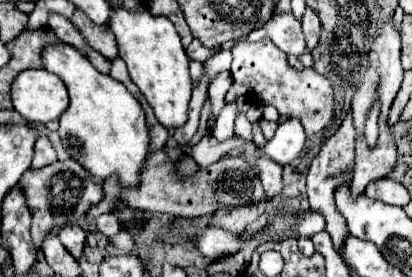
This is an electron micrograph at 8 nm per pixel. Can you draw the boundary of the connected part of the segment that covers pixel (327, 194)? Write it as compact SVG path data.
M348 111L340 129L334 133L334 137L330 137L322 145L320 153L314 157L314 161L310 165L310 173L308 173L310 209L314 209L316 213L322 213L322 217L326 217L326 231L332 235L332 241L334 241L336 249L342 249L342 241L350 233L348 233L348 227L346 227L346 219L336 209L334 189L338 189L338 185L350 185L352 173L354 173L354 125L352 125L352 113Z

